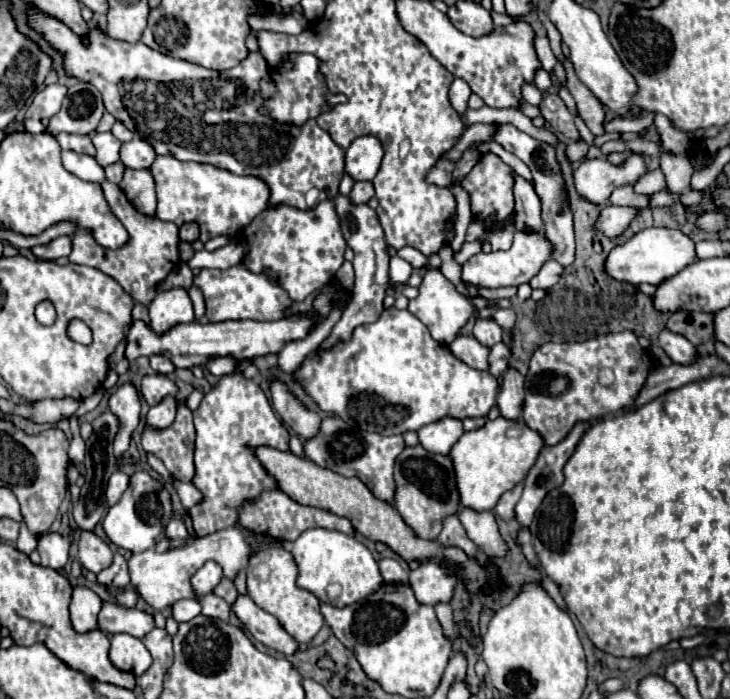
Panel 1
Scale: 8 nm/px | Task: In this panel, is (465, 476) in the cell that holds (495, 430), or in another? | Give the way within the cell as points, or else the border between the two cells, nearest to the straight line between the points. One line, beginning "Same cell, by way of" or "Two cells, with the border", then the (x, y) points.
Same cell, by way of (483, 456)

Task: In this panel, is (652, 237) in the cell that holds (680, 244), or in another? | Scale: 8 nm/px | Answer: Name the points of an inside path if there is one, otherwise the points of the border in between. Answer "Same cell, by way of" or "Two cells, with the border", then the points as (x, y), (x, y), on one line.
Same cell, by way of (666, 246)

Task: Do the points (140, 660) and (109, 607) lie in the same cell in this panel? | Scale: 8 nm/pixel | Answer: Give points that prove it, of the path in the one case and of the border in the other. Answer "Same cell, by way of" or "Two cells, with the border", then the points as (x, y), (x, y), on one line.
Two cells, with the border (110, 636), (119, 633), (126, 633), (131, 634), (136, 638), (142, 639)

